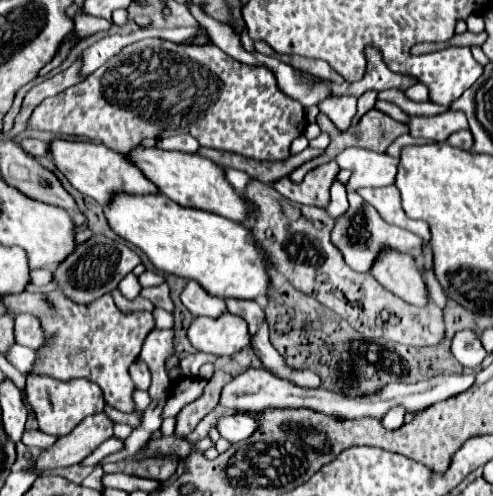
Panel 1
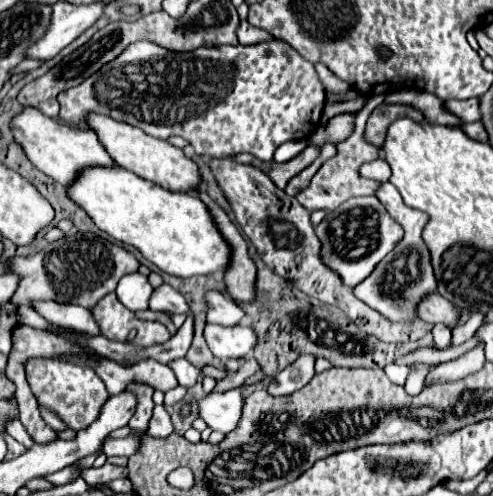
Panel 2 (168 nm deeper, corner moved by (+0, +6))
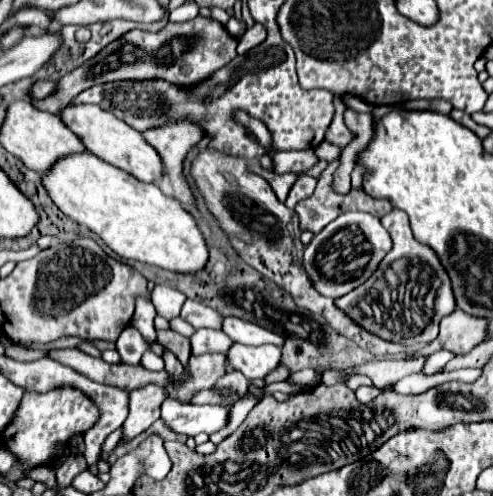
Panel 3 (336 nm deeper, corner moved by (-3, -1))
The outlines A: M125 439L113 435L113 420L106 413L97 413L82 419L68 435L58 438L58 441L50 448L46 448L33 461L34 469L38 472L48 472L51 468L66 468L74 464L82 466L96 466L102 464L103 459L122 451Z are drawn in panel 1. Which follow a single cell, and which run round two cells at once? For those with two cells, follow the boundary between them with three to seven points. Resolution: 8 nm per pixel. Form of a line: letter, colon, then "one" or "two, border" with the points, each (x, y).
A: two, border (112, 435), (104, 440), (80, 463)

